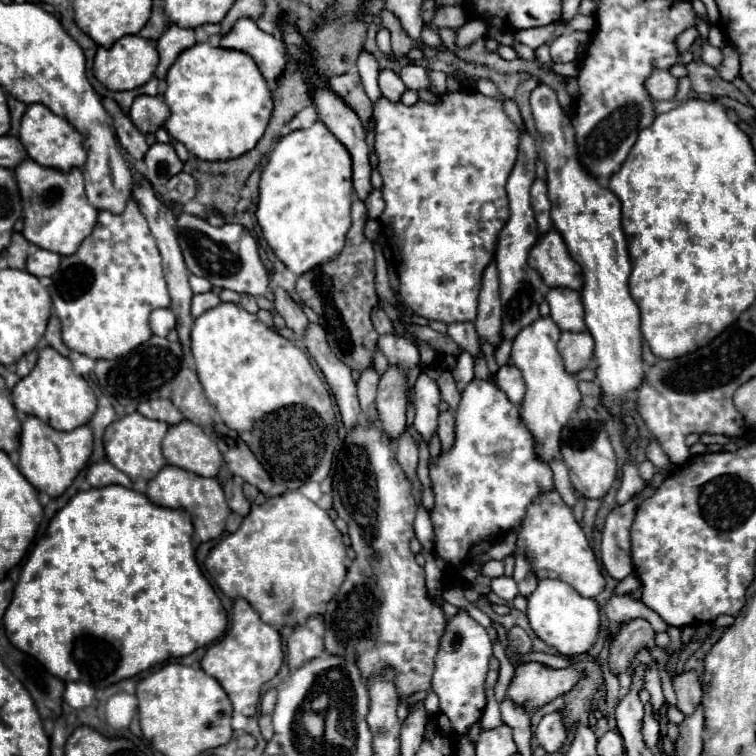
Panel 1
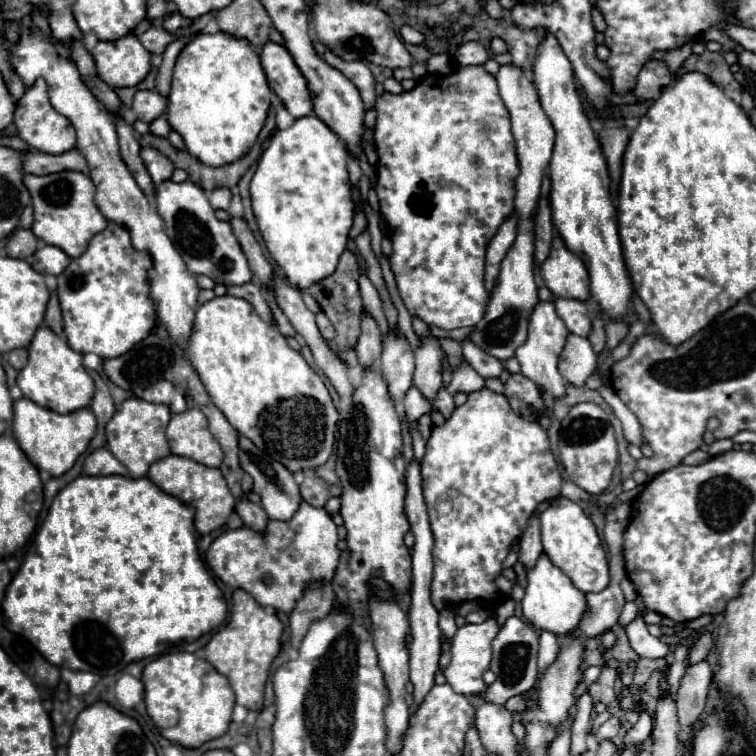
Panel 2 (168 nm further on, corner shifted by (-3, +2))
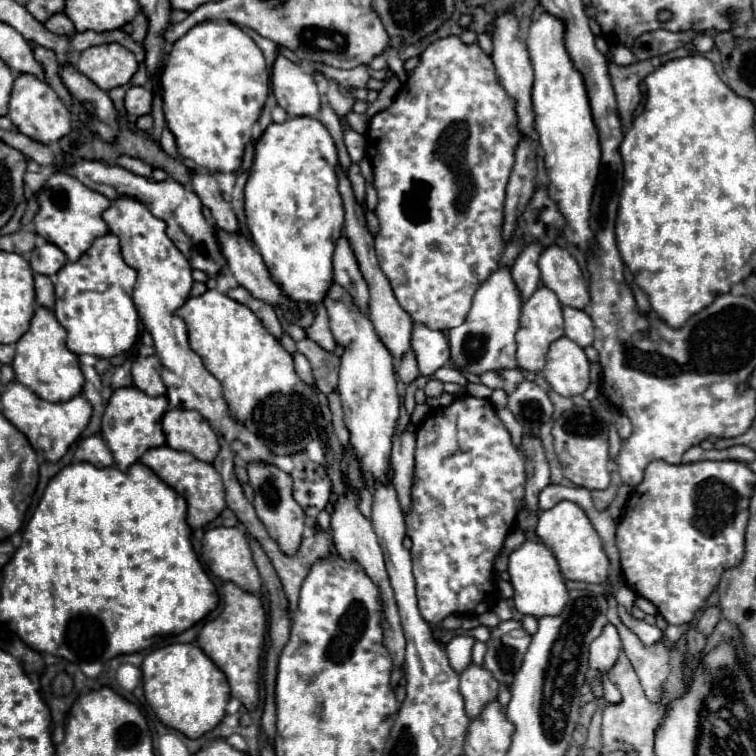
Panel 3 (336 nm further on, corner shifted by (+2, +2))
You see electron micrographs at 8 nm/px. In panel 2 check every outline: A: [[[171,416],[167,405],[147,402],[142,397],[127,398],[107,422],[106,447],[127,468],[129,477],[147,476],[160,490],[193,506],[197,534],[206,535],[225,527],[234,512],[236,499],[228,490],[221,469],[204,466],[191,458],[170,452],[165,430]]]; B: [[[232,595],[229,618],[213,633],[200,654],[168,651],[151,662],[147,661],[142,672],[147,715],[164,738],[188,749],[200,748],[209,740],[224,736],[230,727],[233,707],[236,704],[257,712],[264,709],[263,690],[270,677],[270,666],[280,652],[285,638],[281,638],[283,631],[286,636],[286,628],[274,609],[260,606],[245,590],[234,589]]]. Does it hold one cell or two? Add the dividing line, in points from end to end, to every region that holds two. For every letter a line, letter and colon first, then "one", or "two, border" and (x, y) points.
A: two, border (171, 453), (156, 460), (148, 468), (147, 475)
B: two, border (200, 653), (227, 678), (236, 703)

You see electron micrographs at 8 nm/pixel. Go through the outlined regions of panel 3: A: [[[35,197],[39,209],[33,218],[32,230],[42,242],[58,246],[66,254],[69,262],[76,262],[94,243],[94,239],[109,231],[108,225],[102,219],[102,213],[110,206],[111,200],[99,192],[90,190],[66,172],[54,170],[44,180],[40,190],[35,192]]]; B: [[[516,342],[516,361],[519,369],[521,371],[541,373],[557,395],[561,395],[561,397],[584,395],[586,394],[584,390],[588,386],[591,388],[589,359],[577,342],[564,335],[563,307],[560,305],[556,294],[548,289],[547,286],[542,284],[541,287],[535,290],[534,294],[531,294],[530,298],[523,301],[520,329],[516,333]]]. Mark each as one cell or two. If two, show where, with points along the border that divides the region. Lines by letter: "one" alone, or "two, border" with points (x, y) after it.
A: one
B: two, border (565, 335), (558, 337), (547, 349), (545, 363), (541, 372)

